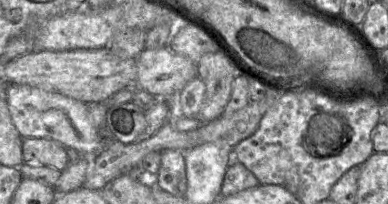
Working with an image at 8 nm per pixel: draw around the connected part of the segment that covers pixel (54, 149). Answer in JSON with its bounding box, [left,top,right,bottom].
[22,138,69,171]

